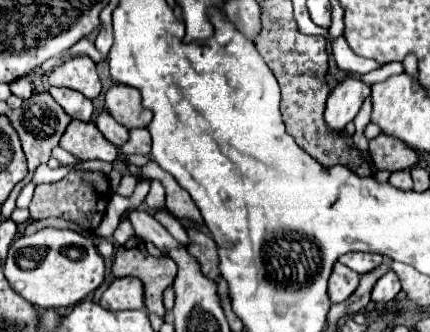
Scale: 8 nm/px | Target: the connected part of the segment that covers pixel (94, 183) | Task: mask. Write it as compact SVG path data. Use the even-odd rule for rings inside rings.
M71 170L63 180L53 182L53 184L37 184L35 188L35 196L29 204L31 210L31 218L33 220L43 220L49 216L63 216L65 220L77 222L79 226L83 226L85 230L93 232L111 198L111 186L109 186L109 178L101 172L85 172L85 170Z

